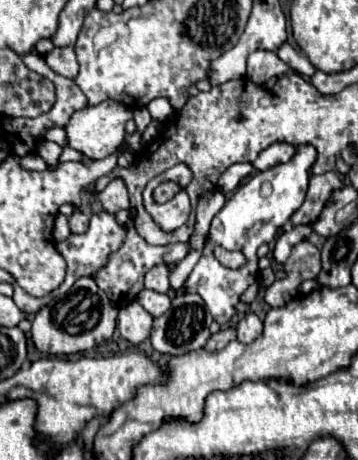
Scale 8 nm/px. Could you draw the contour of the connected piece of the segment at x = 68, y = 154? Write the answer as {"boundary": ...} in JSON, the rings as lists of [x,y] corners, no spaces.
{"boundary":[[[65,146],[63,148],[63,153],[60,155],[59,162],[69,162],[69,161],[80,161],[83,163],[92,163],[93,160],[89,159],[82,153]]]}

